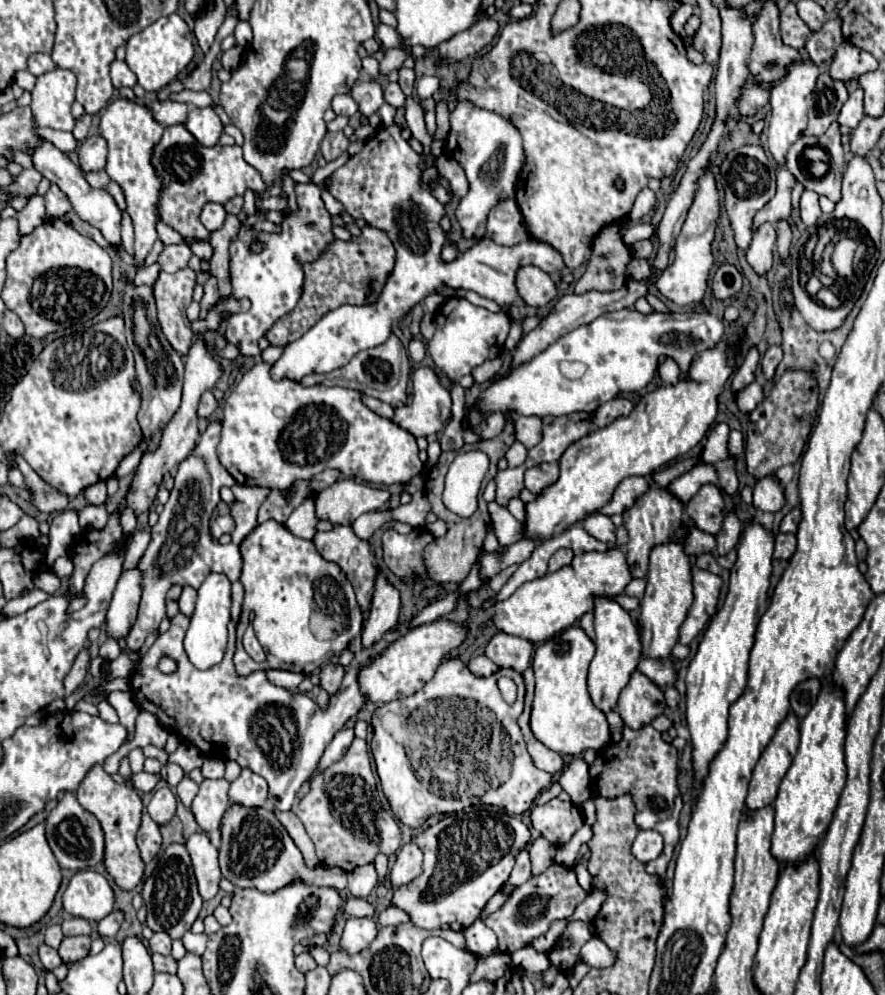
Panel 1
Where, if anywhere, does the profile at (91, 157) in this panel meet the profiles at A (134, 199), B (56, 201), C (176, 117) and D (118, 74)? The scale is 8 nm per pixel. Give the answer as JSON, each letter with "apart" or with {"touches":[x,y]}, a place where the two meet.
{"A":{"touches":[107,150]},"B":"apart","C":"apart","D":"apart"}

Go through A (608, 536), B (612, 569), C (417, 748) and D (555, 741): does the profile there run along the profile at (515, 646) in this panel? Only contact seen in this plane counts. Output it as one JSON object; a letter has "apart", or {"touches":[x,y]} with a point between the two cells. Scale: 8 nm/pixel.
{"A":"apart","B":{"touches":[518,636]},"C":{"touches":[512,668]},"D":{"touches":[533,654]}}

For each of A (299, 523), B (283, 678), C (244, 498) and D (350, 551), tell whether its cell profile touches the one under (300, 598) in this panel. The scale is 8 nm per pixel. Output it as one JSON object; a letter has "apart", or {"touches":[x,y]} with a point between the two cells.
{"A":{"touches":[296,535]},"B":{"touches":[287,670]},"C":{"touches":[247,534]},"D":{"touches":[340,570]}}

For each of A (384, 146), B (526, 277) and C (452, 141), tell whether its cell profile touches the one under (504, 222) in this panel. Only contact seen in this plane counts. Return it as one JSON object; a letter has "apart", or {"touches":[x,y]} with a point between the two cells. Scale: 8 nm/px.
{"A":{"touches":[506,245]},"B":"apart","C":{"touches":[490,210]}}

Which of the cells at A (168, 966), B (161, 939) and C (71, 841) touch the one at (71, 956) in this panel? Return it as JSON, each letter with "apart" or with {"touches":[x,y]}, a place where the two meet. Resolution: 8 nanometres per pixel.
{"A":"apart","B":"apart","C":"apart"}

